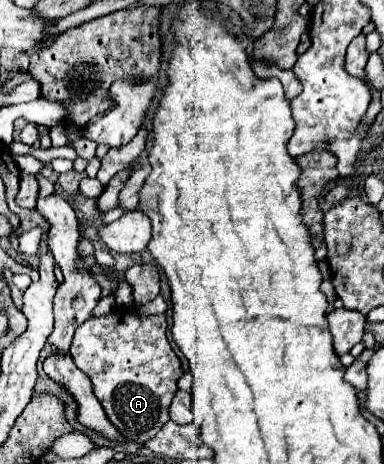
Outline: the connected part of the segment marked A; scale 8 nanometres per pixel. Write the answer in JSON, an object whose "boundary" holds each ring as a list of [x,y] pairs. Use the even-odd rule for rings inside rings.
{"boundary":[[[115,306],[107,316],[93,316],[81,324],[69,352],[77,368],[91,376],[107,418],[123,438],[145,444],[169,422],[169,406],[183,370],[167,340],[165,314],[141,316],[133,308]]]}

